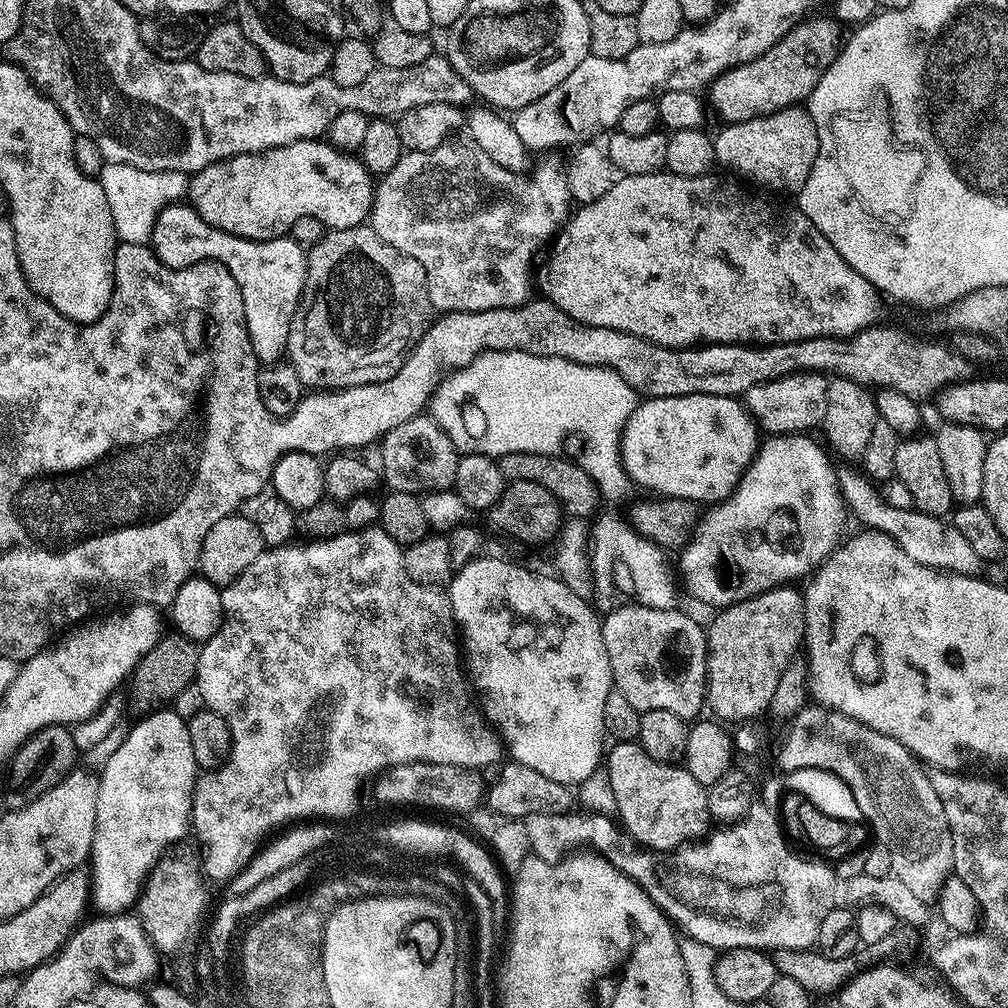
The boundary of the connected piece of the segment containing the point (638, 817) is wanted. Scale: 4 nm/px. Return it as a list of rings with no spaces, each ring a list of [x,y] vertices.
[[[616,742],[612,745],[606,752],[606,771],[610,790],[614,790],[615,815],[620,816],[623,831],[628,831],[640,843],[637,845],[656,854],[671,854],[693,842],[703,841],[709,835],[708,824],[711,825],[713,819],[708,809],[708,788],[700,784],[694,774],[680,764],[663,764],[650,758],[638,742]]]

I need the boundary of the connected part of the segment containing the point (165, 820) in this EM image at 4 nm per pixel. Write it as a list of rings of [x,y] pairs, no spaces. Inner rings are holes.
[[[174,710],[147,713],[136,725],[127,729],[127,736],[110,760],[99,769],[98,810],[90,857],[90,900],[104,914],[120,914],[137,903],[148,873],[165,851],[183,841],[190,832],[192,791],[196,788],[198,769],[190,746],[190,730]]]

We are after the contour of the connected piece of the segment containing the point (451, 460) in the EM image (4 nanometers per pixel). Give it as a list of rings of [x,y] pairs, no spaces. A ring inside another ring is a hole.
[[[421,414],[394,426],[379,441],[379,448],[382,480],[391,491],[427,494],[446,492],[455,485],[461,453],[431,415]]]

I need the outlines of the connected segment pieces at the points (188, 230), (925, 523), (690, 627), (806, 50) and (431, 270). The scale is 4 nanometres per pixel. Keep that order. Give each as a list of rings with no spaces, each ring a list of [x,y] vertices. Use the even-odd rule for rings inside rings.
[[[177,202],[168,205],[172,212],[164,208],[164,216],[158,214],[160,224],[154,222],[150,247],[152,251],[160,248],[156,255],[166,266],[184,264],[184,256],[176,260],[176,252],[184,252],[184,248],[204,248],[204,260],[216,260],[230,274],[234,274],[234,282],[238,282],[238,290],[242,290],[242,302],[246,314],[246,330],[250,334],[250,342],[254,354],[261,365],[271,366],[288,351],[288,335],[294,310],[300,301],[304,289],[305,272],[308,269],[308,257],[305,249],[292,240],[291,235],[279,236],[273,240],[247,240],[234,234],[226,234],[214,226],[204,228],[207,222],[200,224],[202,217],[192,209],[184,212],[187,203]],[[184,236],[192,236],[192,240],[184,240]]]
[[[841,475],[840,493],[844,496],[845,509],[851,515],[853,512],[864,523],[861,525],[865,529],[894,538],[894,542],[898,542],[898,546],[902,546],[902,550],[906,550],[914,562],[922,562],[922,566],[936,568],[939,572],[953,572],[956,576],[980,576],[983,573],[986,561],[978,558],[970,542],[966,542],[966,538],[962,538],[962,534],[958,534],[958,530],[947,519],[922,514],[913,507],[898,510],[890,506],[880,497],[879,487],[867,475],[859,475]]]
[[[635,602],[613,607],[611,611],[608,617],[603,617],[600,629],[610,658],[614,688],[641,714],[650,710],[670,710],[670,714],[678,714],[678,718],[695,721],[706,708],[708,637],[702,624],[700,628],[694,617],[676,608],[647,608]]]
[[[828,14],[815,16],[801,20],[794,30],[790,30],[790,34],[786,34],[786,38],[782,38],[782,42],[770,46],[766,54],[745,64],[737,64],[712,81],[712,104],[721,121],[729,124],[746,122],[755,116],[781,112],[784,108],[807,101],[842,47],[840,21]]]
[[[445,142],[439,144],[434,150],[429,152],[405,151],[400,157],[398,166],[390,170],[390,174],[379,177],[372,194],[372,211],[370,213],[370,227],[382,242],[390,242],[394,250],[414,258],[426,270],[426,286],[430,294],[430,302],[437,313],[445,312],[481,312],[482,310],[498,310],[499,308],[516,308],[520,304],[527,304],[532,292],[532,259],[536,256],[536,251],[547,245],[568,223],[570,213],[574,208],[572,190],[568,185],[567,171],[560,166],[556,160],[544,160],[536,169],[531,169],[532,177],[523,180],[525,177],[519,172],[510,170],[492,163],[490,157],[483,155],[475,142],[468,144],[452,144]]]

